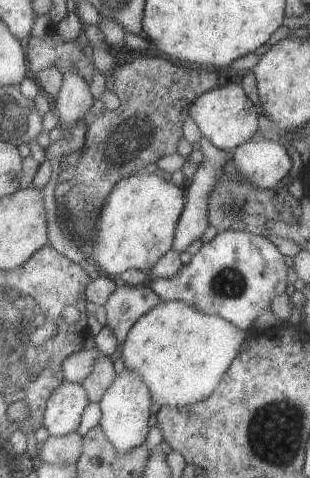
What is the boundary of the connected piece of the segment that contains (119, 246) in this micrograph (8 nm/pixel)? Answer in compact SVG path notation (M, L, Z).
M140 172L120 180L106 198L108 202L100 212L94 244L89 250L89 257L96 262L100 273L117 279L126 270L134 268L148 274L156 262L173 248L176 228L186 206L186 197L184 186L177 186L154 173Z

